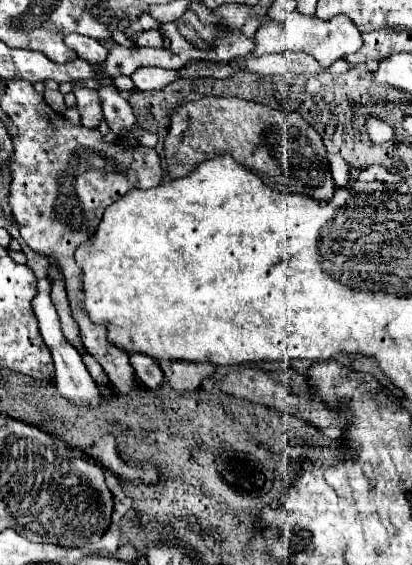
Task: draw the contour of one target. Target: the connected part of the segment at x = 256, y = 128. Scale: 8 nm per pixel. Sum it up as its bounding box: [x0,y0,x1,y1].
[165,95,335,199]

